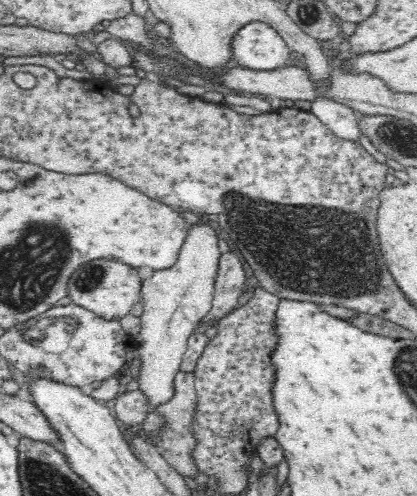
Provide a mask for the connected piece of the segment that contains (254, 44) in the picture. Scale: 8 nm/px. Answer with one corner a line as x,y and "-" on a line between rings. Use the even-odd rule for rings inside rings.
250,22
234,34
230,53
230,59
242,68
270,71
286,66
291,50
270,24

